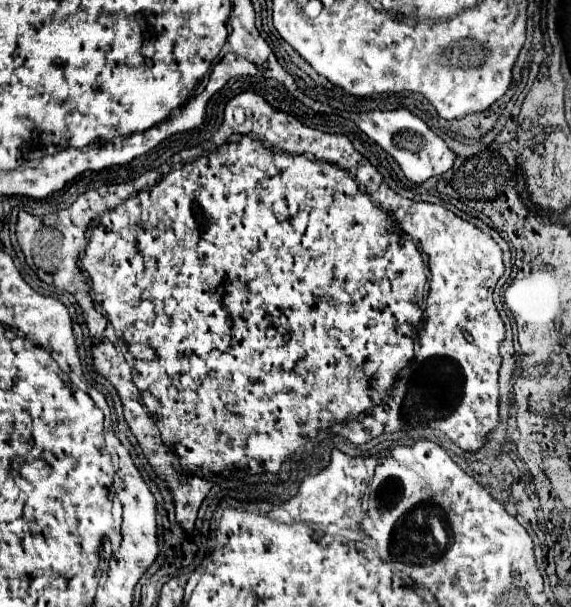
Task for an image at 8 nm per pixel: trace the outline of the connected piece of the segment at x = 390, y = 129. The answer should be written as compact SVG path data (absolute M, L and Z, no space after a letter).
M406 108L395 110L372 110L366 114L356 114L356 112L342 112L344 118L352 120L354 124L360 126L362 132L366 132L376 144L380 144L388 154L394 156L394 160L400 164L404 170L406 178L412 182L424 182L432 176L444 174L452 168L456 154L446 146L446 142L434 134L426 122L422 122L418 116L414 116Z

